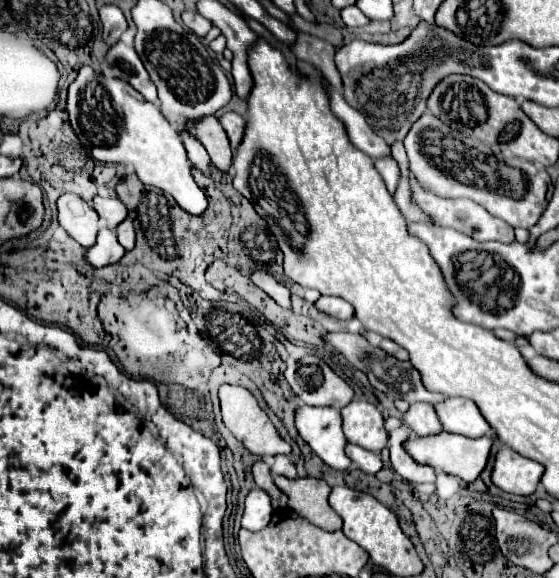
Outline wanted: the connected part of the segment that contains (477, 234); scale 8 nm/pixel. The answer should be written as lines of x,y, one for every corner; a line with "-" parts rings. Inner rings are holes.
408,174
410,178
410,190
412,190
412,200
418,208
422,208
422,212
426,212
426,216
430,216
430,220
436,226
442,228
454,228
478,242
488,242
488,240
498,240
502,244
512,244
514,242
514,228
510,224
506,224
504,220
498,220
496,216
490,216
490,212
486,212
486,208
482,208
480,204
474,204
472,200
466,198
458,198
458,200
446,200
440,196
434,196
434,192
424,190
422,184
418,184
418,180
414,178
414,174

